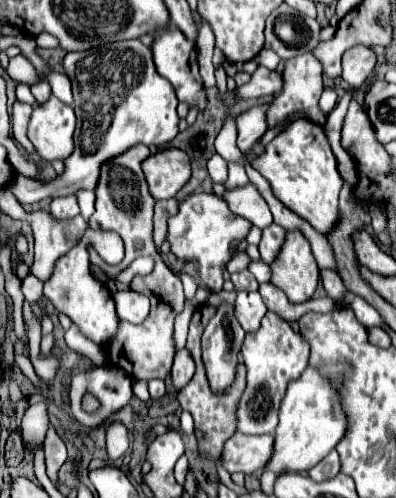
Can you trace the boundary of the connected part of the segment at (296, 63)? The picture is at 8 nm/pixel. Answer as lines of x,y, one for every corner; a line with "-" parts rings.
301,54
293,60
285,62
285,68
281,72
283,76
283,88
281,88
281,98
273,98
273,102
269,104
267,110
267,124
269,128
279,126
281,122
285,122
287,118
295,116
295,114
303,114
303,118
313,120
315,124
323,126
327,122
327,114
321,112
319,108
319,96
323,92
323,70
321,70
321,62
313,56
313,54

